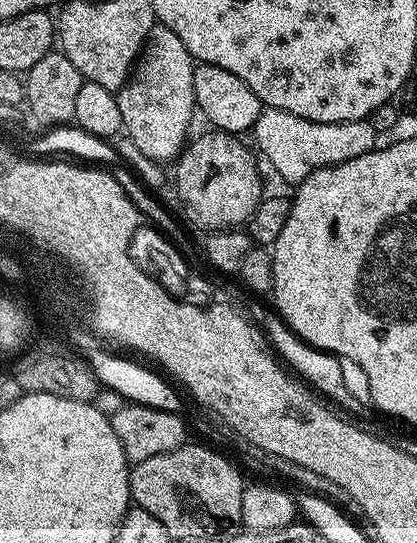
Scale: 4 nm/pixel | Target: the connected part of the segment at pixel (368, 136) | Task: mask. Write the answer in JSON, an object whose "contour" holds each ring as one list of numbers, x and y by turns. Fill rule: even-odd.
{"contour":[[269,108,263,109,262,115,256,120,252,137,257,153,272,160,273,167,286,184,303,182,314,170,338,166,356,156,364,156,376,146,376,135,369,121,324,124,292,116,292,112]]}

